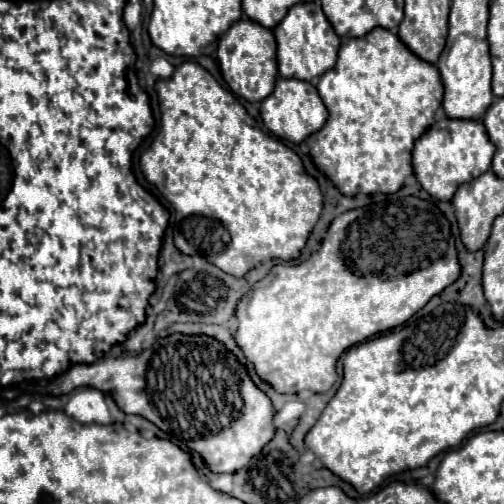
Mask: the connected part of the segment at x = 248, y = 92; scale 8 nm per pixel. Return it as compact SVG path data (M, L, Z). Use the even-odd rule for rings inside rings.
M250 19L236 21L222 37L216 57L222 77L234 95L254 103L262 101L264 97L268 97L268 93L272 93L272 85L276 83L278 77L278 65L276 65L276 39L270 29L264 29L262 25Z

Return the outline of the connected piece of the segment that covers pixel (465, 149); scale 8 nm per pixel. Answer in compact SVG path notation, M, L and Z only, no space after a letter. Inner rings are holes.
M444 117L434 123L416 143L412 151L412 169L422 189L438 201L450 201L456 189L482 173L490 171L494 145L480 121L454 121Z

